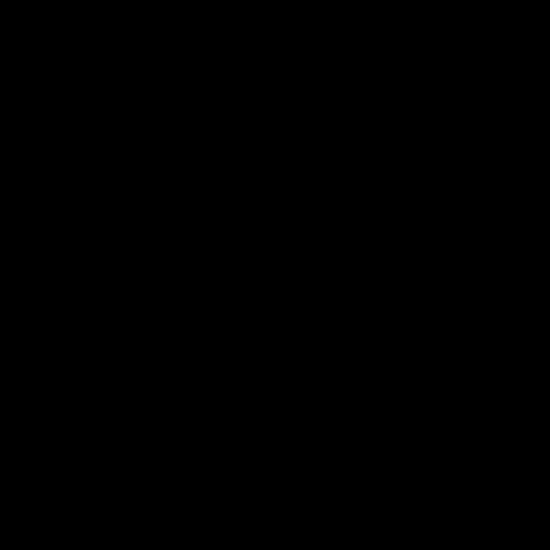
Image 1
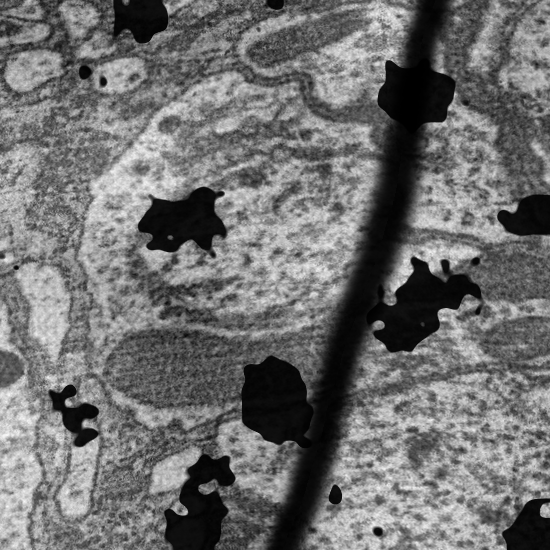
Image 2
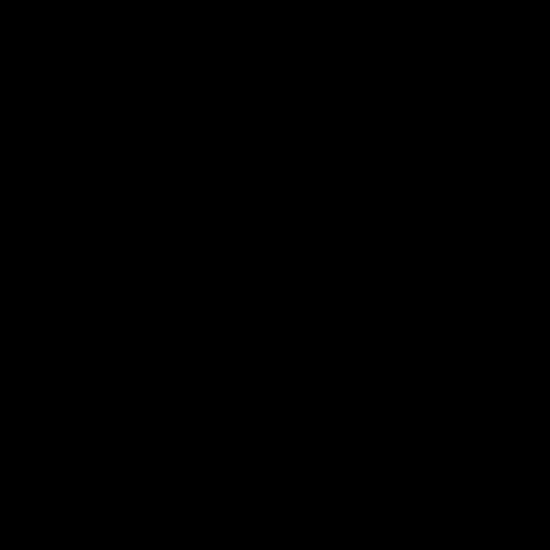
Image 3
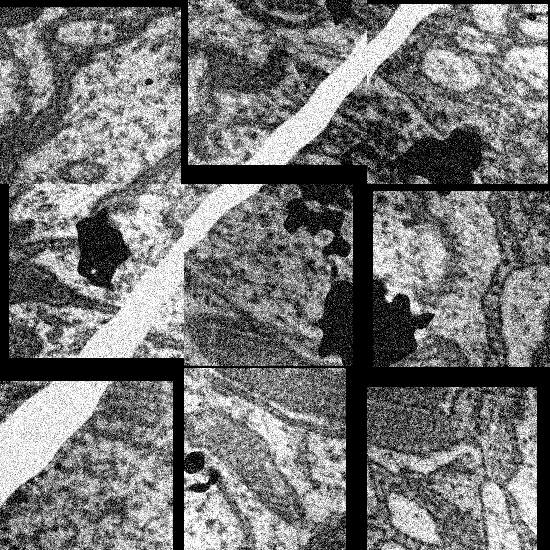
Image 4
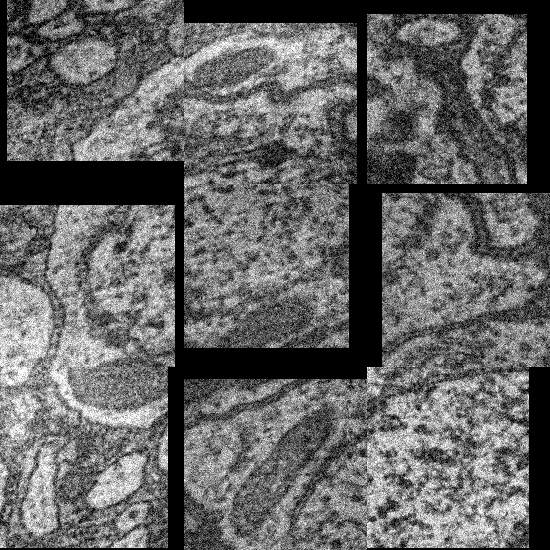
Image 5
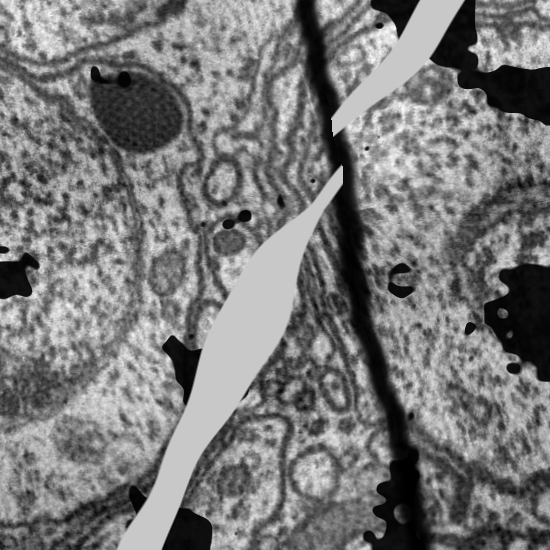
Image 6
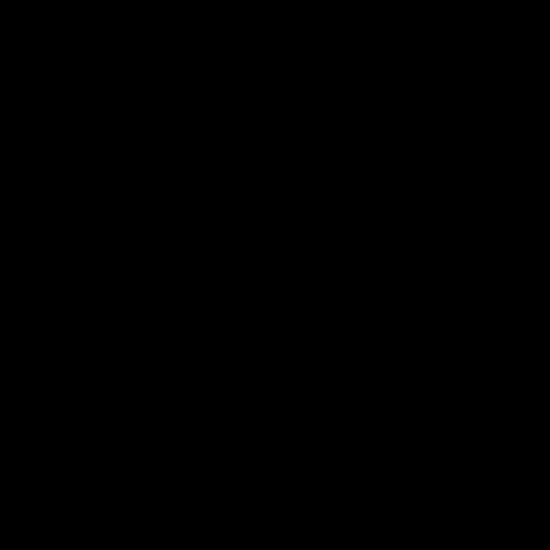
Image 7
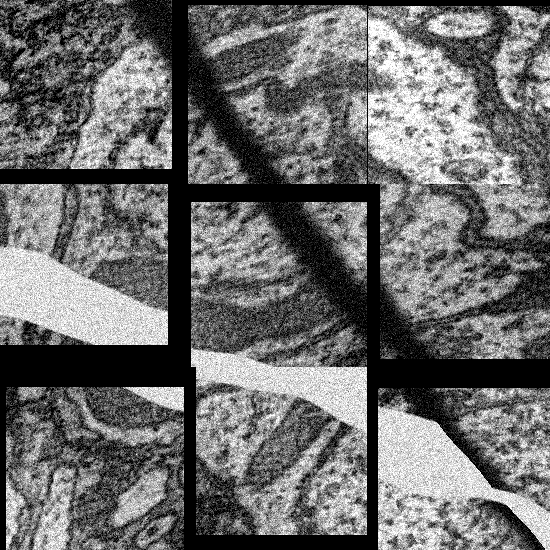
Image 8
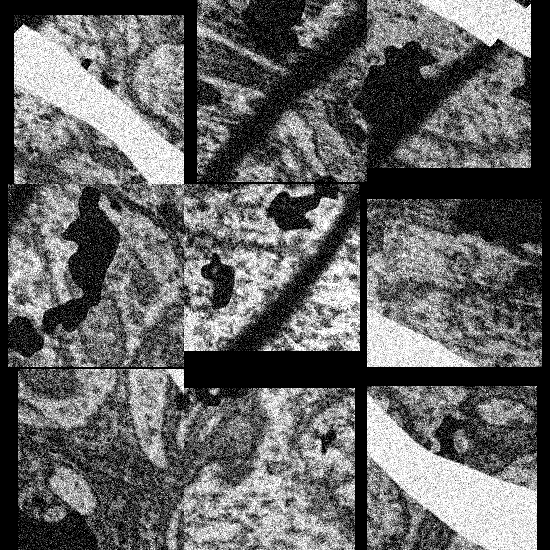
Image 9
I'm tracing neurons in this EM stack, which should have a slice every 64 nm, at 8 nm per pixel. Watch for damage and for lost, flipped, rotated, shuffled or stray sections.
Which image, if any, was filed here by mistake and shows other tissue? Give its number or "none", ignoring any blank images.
6

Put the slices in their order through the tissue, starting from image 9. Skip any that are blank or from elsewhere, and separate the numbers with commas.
9, 5, 8, 4, 2

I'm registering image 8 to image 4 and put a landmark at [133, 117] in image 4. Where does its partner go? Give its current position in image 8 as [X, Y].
[410, 114]

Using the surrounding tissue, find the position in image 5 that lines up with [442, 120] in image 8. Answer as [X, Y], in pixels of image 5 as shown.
[419, 123]

